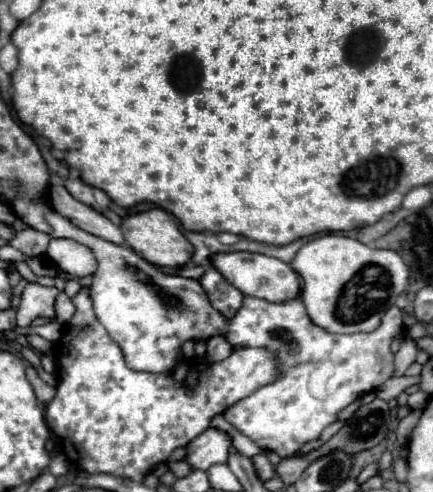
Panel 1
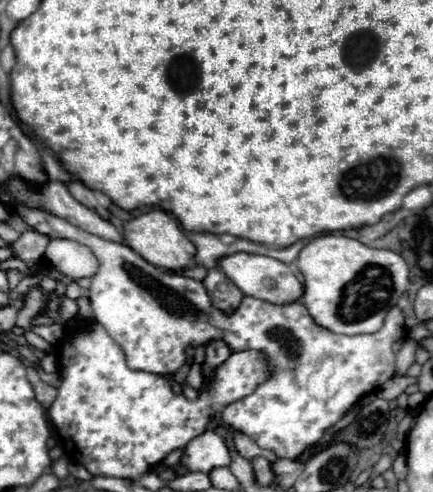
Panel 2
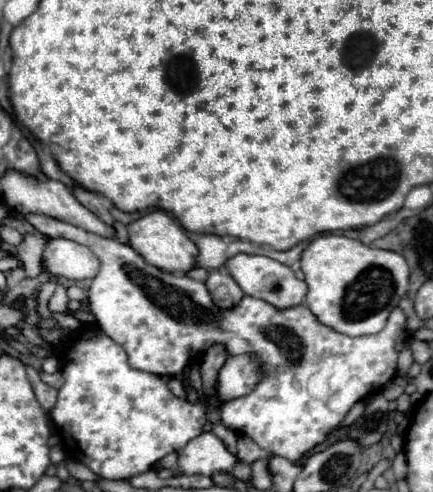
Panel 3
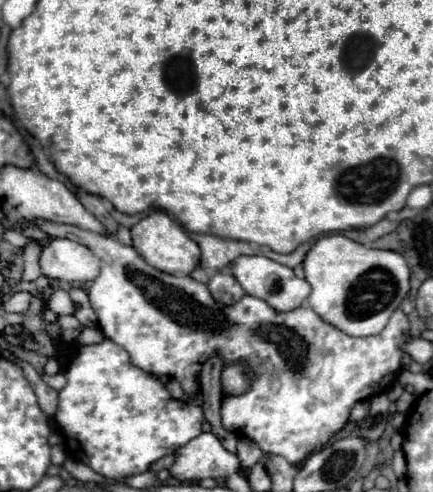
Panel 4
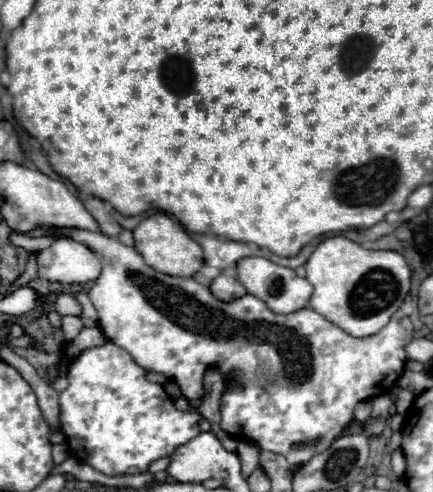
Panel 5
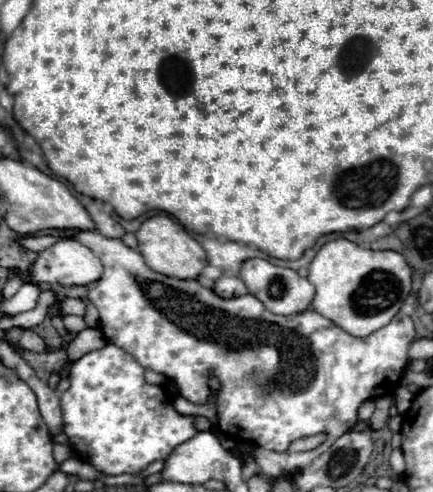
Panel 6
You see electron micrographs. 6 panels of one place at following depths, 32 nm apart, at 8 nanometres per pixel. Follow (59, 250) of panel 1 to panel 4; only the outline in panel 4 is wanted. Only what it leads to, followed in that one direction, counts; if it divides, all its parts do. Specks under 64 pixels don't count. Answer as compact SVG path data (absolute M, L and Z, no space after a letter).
M54 238L40 254L42 276L64 282L90 282L100 274L100 260L74 240Z

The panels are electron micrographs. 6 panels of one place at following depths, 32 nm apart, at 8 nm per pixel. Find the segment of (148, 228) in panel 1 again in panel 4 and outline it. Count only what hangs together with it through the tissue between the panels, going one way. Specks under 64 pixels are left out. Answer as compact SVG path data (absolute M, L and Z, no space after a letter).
M154 212L142 218L132 230L132 246L144 260L152 264L156 270L166 274L182 274L190 276L196 268L200 268L200 246L184 232L184 228L166 212Z

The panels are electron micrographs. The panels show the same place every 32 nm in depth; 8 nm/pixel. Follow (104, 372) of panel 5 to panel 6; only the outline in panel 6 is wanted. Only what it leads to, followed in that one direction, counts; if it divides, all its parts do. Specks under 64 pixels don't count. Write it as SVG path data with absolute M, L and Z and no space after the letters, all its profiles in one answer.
M106 344L100 350L84 354L70 368L70 388L62 394L60 406L64 414L64 434L72 442L74 454L90 462L96 470L104 474L138 474L148 464L156 460L164 460L178 444L190 440L198 430L194 428L194 418L180 416L172 402L166 400L166 394L160 386L150 386L144 380L142 366L122 348L114 344Z

